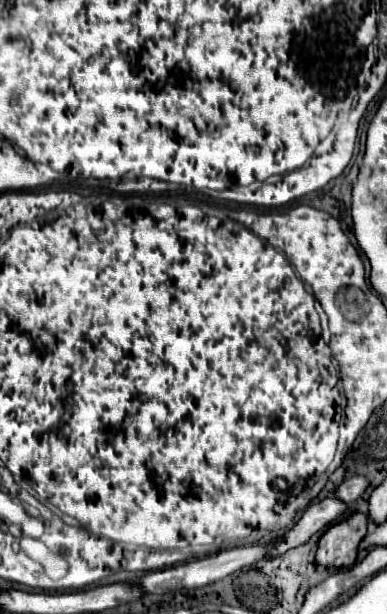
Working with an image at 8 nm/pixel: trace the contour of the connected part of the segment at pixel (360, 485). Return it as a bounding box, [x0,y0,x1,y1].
[334,476,370,504]

